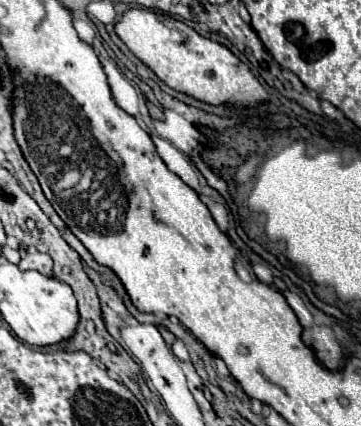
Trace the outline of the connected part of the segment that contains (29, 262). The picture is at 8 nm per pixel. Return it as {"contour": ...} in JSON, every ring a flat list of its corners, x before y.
{"contour":[[27,250,21,256,21,268,23,270,37,270,37,272,43,272,45,276,49,276,51,274,51,268,53,268,53,260,51,260,51,256,41,254,37,250,35,252]]}

